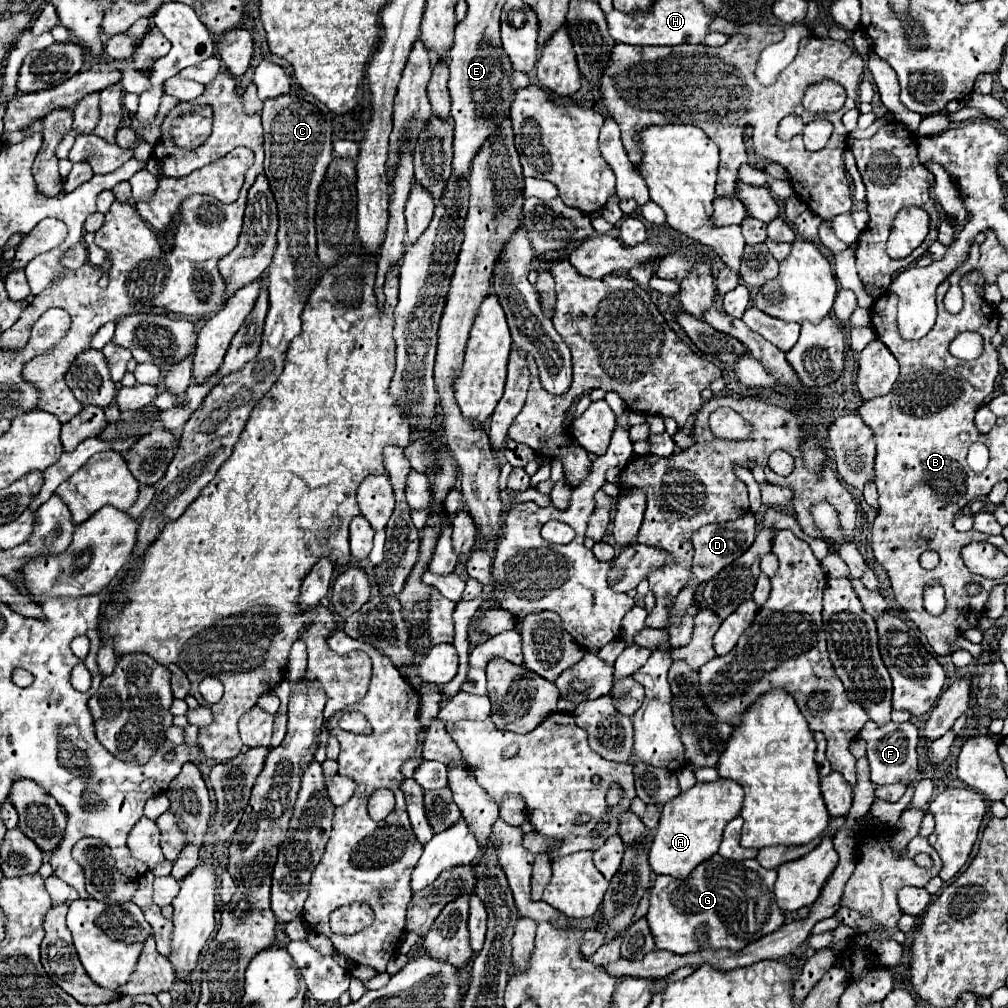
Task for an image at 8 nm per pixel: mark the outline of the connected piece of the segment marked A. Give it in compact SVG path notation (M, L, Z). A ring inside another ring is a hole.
M717 778L715 782L697 782L691 790L681 792L677 798L663 806L663 814L659 820L659 828L655 832L649 864L655 874L669 874L673 878L687 878L691 870L703 860L717 854L723 828L739 816L743 806L743 788L725 778Z

